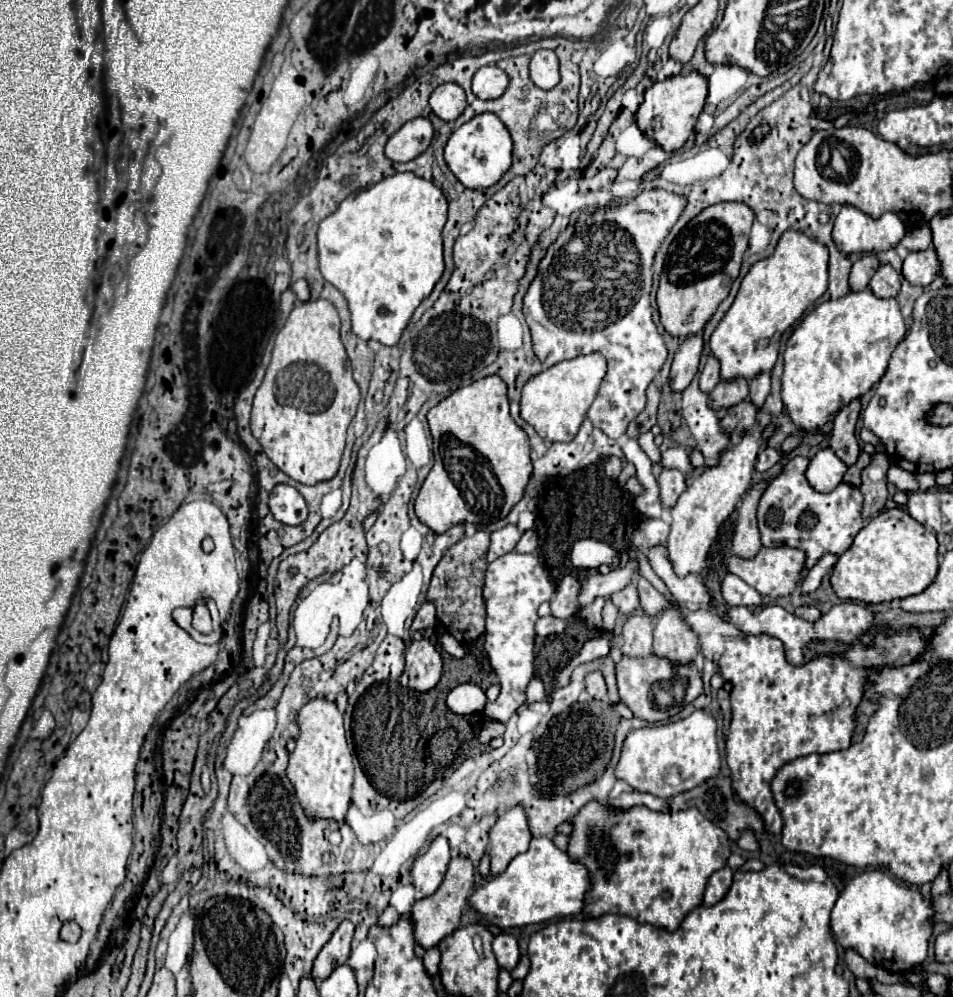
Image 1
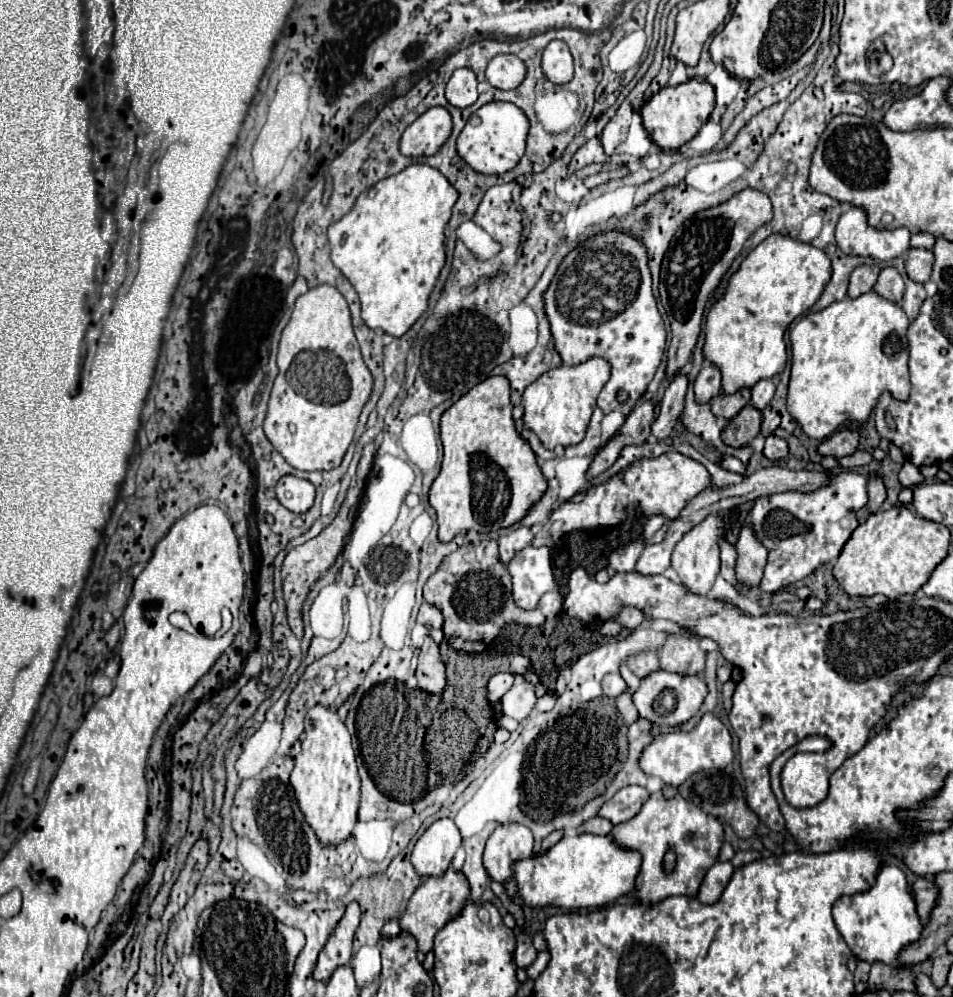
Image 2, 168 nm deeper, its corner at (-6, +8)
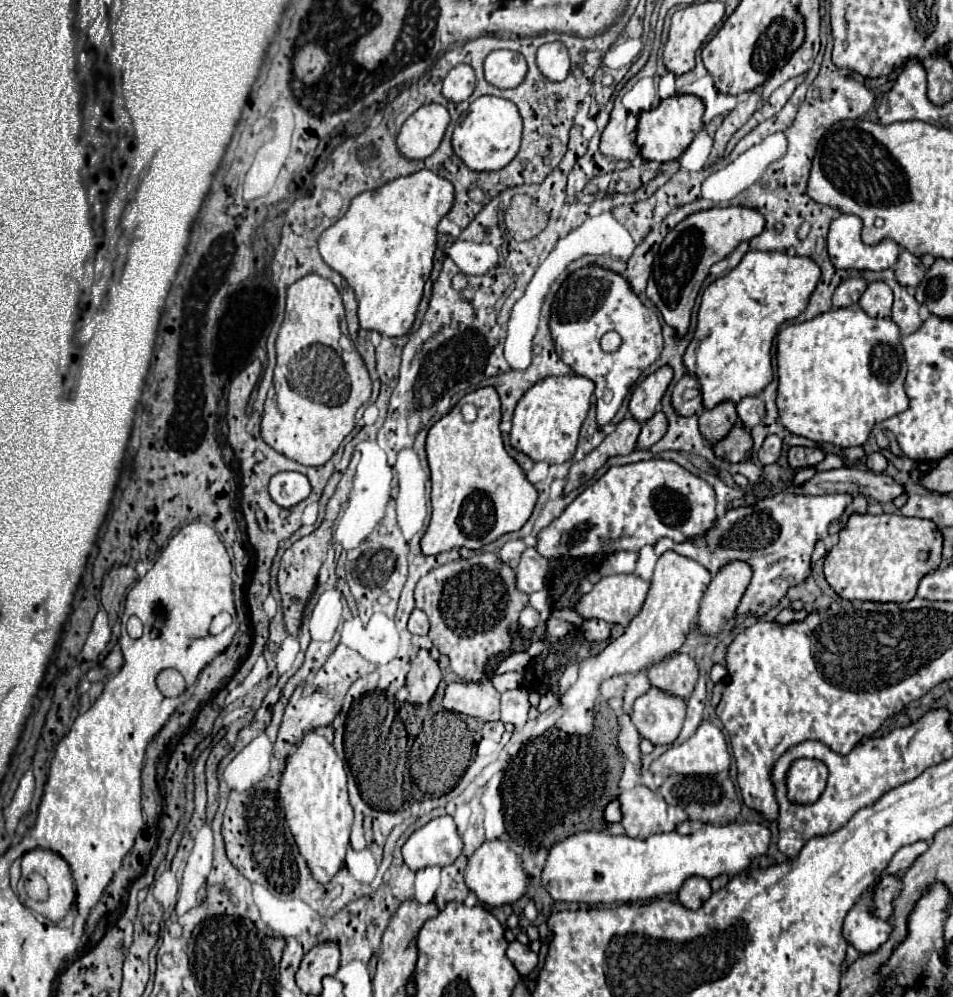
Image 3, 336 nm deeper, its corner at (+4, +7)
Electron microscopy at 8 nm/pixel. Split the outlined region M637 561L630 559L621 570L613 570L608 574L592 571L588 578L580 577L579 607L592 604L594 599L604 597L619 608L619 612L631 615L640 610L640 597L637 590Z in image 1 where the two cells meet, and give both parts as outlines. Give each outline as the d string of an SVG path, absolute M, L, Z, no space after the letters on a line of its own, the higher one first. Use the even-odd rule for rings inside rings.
M630 559L624 568L621 570L613 570L608 574L600 574L592 571L588 574L588 578L580 577L579 585L580 592L578 593L579 607L588 606L592 604L594 599L604 597L605 600L609 599L611 594L619 592L621 588L625 588L636 580L637 575L637 561Z
M636 580L631 584L621 588L619 592L611 594L609 600L619 608L619 612L625 615L631 615L640 610L640 597L637 590Z

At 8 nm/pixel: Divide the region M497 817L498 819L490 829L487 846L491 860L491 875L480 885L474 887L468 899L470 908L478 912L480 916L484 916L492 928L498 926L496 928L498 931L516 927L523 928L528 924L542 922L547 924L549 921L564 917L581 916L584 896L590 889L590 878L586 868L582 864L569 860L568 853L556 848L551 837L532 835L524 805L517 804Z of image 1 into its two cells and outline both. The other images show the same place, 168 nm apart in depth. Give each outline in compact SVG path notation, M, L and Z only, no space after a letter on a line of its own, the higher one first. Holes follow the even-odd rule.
M517 804L497 817L487 846L491 875L501 874L514 857L528 851L533 836L524 805Z
M532 836L528 851L514 857L504 872L490 875L469 895L469 906L490 922L492 928L525 927L528 924L581 916L584 896L590 889L590 878L582 864L569 860L566 851L559 850L551 837Z

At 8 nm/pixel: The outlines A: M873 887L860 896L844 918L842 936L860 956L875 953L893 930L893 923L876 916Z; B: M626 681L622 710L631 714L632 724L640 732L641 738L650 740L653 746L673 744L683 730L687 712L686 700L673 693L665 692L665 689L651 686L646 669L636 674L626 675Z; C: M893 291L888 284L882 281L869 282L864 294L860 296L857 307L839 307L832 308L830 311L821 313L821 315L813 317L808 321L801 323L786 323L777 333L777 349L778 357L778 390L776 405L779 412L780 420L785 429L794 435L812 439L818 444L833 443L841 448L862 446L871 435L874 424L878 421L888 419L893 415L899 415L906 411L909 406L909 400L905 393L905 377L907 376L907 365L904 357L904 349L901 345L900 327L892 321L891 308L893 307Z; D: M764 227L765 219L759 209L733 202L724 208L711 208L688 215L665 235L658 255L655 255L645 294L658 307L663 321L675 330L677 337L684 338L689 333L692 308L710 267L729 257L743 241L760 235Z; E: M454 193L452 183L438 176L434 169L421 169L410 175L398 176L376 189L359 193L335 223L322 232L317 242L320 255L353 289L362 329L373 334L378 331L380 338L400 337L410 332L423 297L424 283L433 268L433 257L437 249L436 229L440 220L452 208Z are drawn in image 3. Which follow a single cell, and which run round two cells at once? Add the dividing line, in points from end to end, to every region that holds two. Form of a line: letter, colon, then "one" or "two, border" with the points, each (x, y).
A: one
B: two, border (650, 685), (645, 692), (632, 702), (631, 713)
C: two, border (857, 307), (860, 307), (871, 316), (890, 318)
D: one
E: one

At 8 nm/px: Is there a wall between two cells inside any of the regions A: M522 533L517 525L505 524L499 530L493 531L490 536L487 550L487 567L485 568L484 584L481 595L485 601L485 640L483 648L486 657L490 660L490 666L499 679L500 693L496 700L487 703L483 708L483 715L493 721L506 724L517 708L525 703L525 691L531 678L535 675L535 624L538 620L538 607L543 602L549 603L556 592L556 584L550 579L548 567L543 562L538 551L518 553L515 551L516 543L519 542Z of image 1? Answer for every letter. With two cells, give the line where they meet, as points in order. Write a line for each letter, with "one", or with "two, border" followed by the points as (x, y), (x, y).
A: two, border (514, 551), (503, 553), (487, 563)

